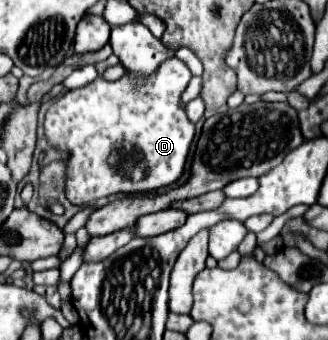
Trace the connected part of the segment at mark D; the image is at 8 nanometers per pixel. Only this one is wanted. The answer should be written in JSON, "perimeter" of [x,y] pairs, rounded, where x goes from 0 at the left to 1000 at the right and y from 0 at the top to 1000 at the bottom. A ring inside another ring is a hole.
{"perimeter":[[[524,165],[524,171],[500,176],[482,194],[482,206],[457,224],[409,224],[402,229],[402,218],[384,212],[366,235],[348,235],[348,241],[293,229],[287,241],[274,241],[256,259],[207,265],[146,318],[140,353],[134,353],[134,388],[140,388],[140,412],[152,429],[165,429],[171,441],[207,447],[201,576],[220,600],[274,606],[280,594],[348,576],[348,571],[476,565],[500,547],[530,541],[561,512],[579,424],[598,394],[598,365],[579,359],[579,347],[567,341],[567,318],[549,312],[555,271],[567,265],[579,229],[585,229],[585,212],[573,206],[573,194],[555,176],[543,176],[537,165]],[[378,418],[396,418],[415,441],[427,441],[451,476],[451,506],[427,535],[402,535],[366,512],[354,518],[354,506],[341,500],[341,482],[329,476],[341,441],[354,441]]]}

